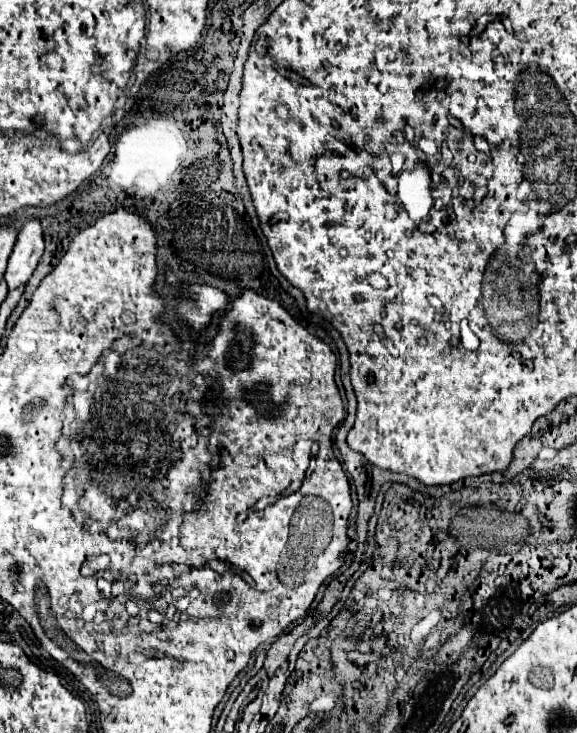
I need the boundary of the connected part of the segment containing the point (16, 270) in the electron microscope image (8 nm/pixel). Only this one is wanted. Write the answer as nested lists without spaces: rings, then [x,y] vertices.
[[[30,220],[20,228],[18,242],[8,260],[4,278],[6,278],[10,290],[24,286],[28,282],[28,278],[32,276],[42,254],[44,254],[42,224],[40,224],[40,220]]]

